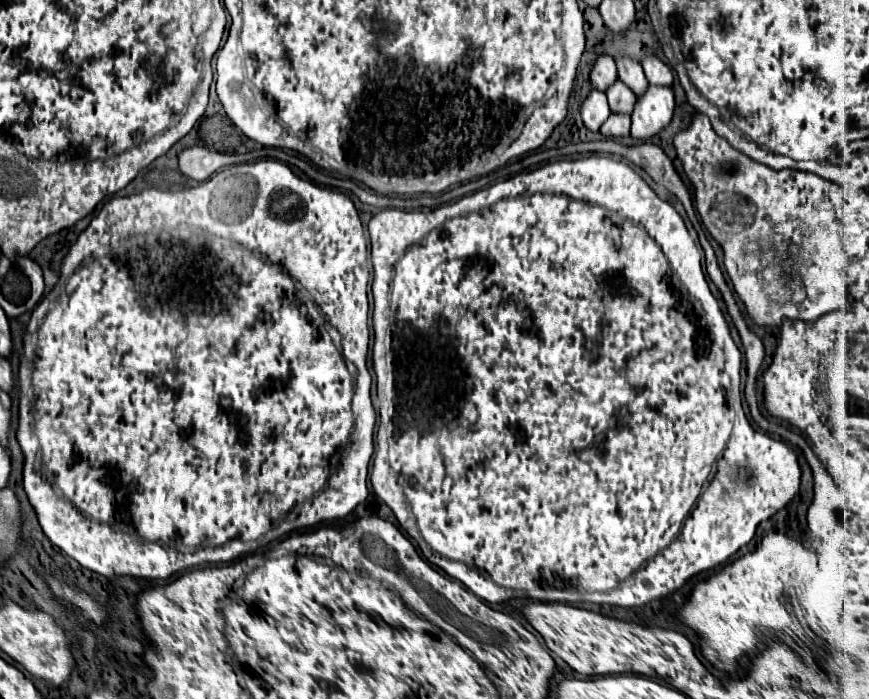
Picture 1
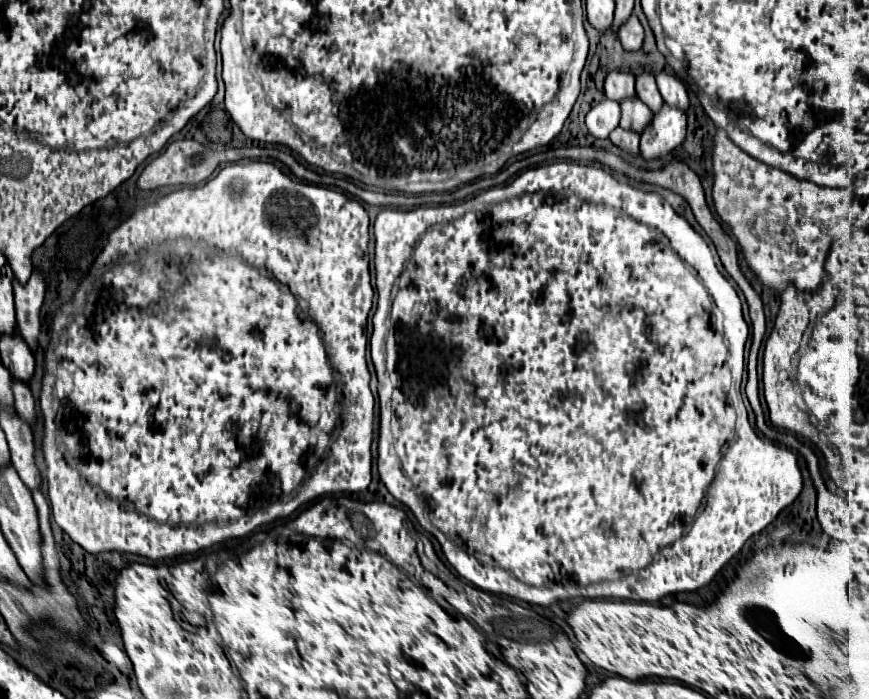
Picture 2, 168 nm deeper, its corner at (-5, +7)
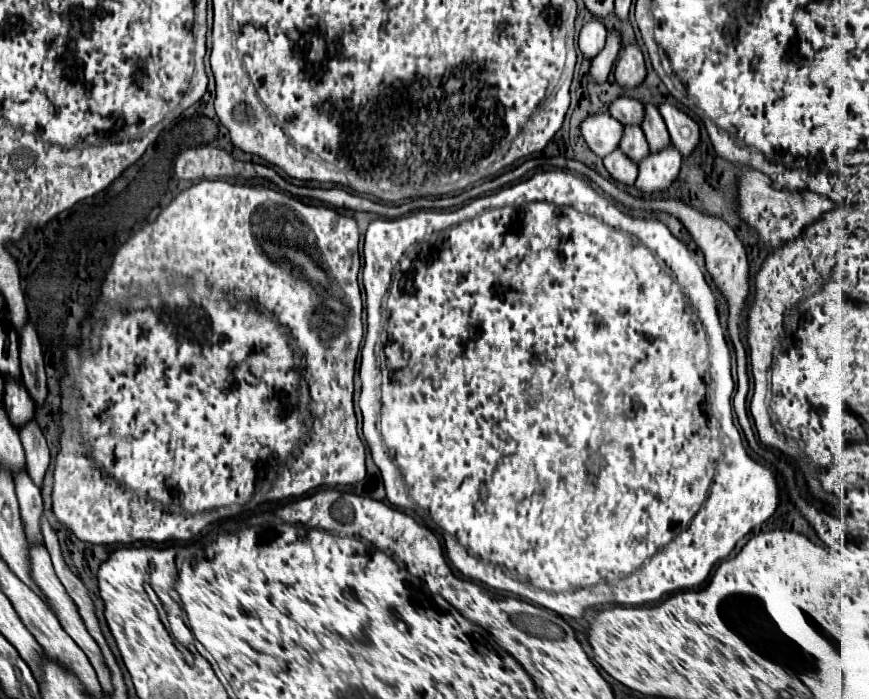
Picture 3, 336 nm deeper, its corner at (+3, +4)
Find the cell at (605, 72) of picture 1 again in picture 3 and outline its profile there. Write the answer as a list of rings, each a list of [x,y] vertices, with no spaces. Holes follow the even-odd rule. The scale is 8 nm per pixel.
[[[620,96],[620,98],[612,100],[608,112],[622,124],[640,124],[642,116],[644,116],[642,102],[638,102],[636,98],[630,98],[630,96]]]

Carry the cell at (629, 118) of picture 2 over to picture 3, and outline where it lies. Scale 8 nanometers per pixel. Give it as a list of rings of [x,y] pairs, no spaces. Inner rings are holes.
[[[624,126],[624,136],[620,140],[620,148],[634,162],[640,162],[650,152],[646,136],[644,136],[644,132],[642,132],[640,126]]]

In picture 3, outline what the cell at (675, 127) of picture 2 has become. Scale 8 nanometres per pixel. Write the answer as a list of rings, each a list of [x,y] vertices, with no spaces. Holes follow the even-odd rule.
[[[668,144],[660,152],[650,152],[638,162],[638,180],[636,186],[644,192],[666,190],[670,182],[678,176],[682,154],[674,144]]]

